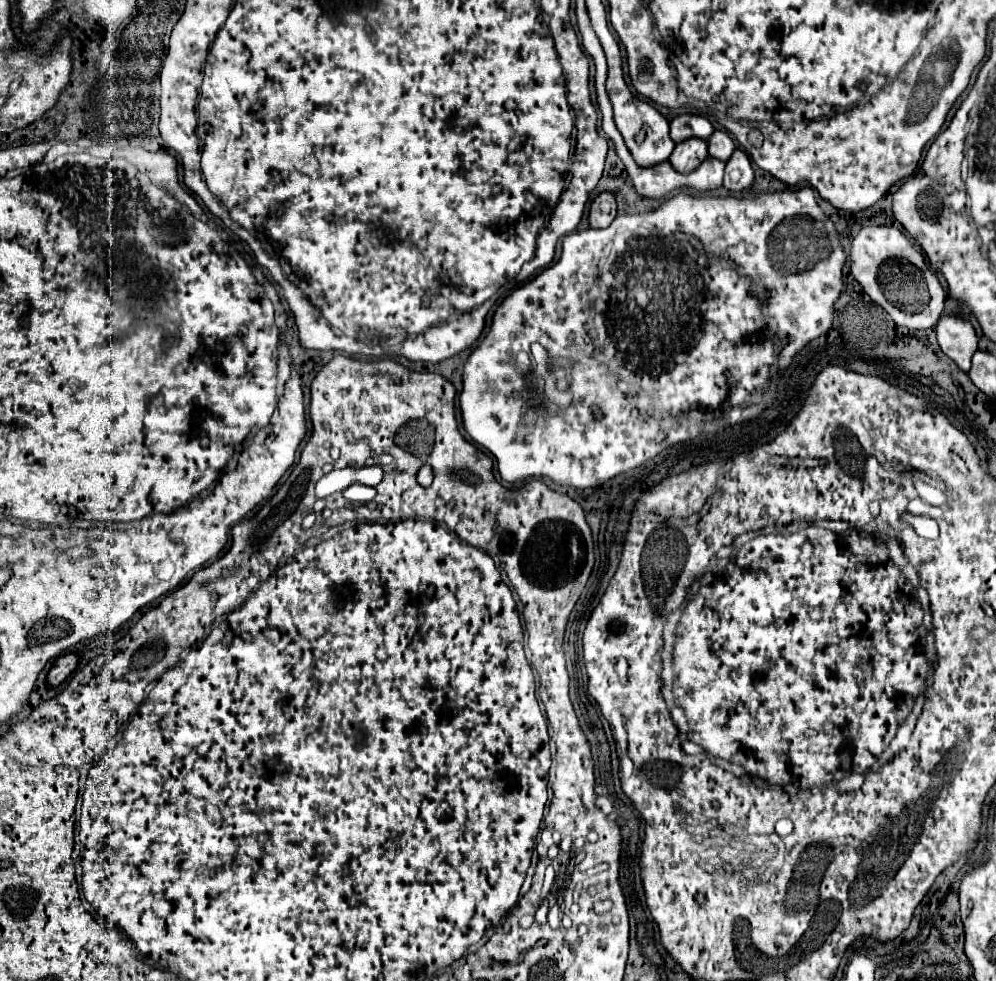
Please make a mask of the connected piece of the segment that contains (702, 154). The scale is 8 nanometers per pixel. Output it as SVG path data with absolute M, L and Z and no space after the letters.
M690 138L684 142L678 142L674 152L670 154L670 164L678 168L678 172L690 172L694 170L704 158L708 156L708 148L704 140Z

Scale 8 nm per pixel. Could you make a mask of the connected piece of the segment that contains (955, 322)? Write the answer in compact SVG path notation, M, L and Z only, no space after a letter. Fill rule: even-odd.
M942 316L936 324L940 350L952 358L960 370L970 370L970 358L978 350L978 338L974 326L958 316Z

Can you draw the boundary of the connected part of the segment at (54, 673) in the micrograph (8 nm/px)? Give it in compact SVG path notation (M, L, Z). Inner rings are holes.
M76 654L60 656L60 658L54 662L52 670L46 674L46 684L48 684L50 688L60 686L60 684L72 674L72 670L76 668L76 662L78 662L78 656L76 656Z

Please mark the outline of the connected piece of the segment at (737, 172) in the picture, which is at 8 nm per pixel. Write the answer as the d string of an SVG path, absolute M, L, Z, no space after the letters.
M736 148L730 160L726 162L724 186L734 192L744 192L752 186L752 182L754 182L754 172L750 166L750 158L746 156L746 152Z

